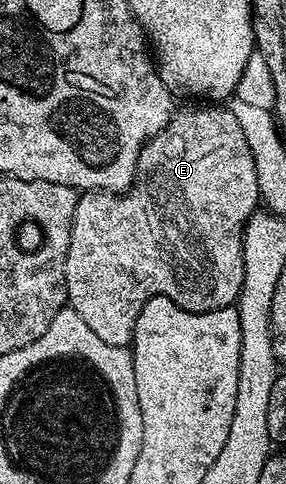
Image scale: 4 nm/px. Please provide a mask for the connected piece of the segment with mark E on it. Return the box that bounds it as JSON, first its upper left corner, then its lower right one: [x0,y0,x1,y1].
[64,103,261,349]

